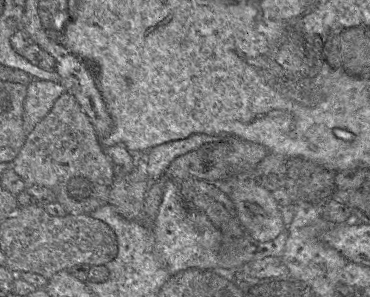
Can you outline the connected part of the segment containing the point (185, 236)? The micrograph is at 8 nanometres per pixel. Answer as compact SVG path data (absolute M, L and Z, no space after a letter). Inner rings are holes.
M171 179L166 180L162 200L152 223L152 231L155 237L154 256L173 275L187 268L237 270L252 260L268 256L280 258L288 238L288 232L284 230L275 239L266 242L259 242L247 234L239 238L224 239L221 231L204 212L191 209L185 204L179 183Z

